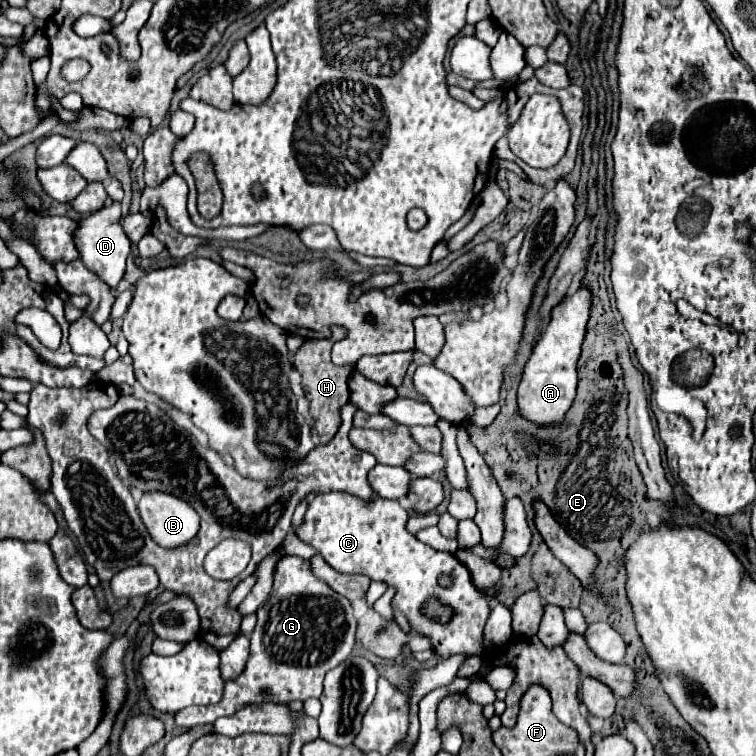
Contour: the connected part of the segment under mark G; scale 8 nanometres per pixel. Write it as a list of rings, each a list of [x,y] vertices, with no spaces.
[[[282,555],[274,569],[274,585],[270,591],[270,597],[260,605],[256,611],[258,623],[250,637],[250,657],[244,667],[244,671],[232,679],[224,681],[224,695],[220,703],[214,705],[198,705],[198,707],[186,707],[182,711],[174,713],[174,721],[178,727],[190,731],[200,725],[214,723],[214,719],[222,715],[232,715],[238,709],[250,705],[250,703],[288,703],[294,699],[306,701],[310,697],[322,695],[322,681],[324,675],[338,667],[344,659],[348,659],[352,647],[354,647],[354,633],[356,633],[356,619],[352,615],[350,601],[336,593],[332,587],[328,587],[324,581],[316,579],[310,571],[310,563],[302,557]]]

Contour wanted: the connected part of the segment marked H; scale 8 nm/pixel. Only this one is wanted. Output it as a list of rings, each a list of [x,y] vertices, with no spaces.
[[[308,339],[302,343],[302,347],[292,355],[292,365],[300,371],[302,375],[302,389],[304,395],[310,403],[310,417],[314,421],[314,429],[320,435],[318,441],[320,445],[328,443],[338,427],[340,427],[340,407],[344,403],[348,403],[350,399],[350,391],[348,391],[348,377],[352,373],[352,367],[348,365],[334,365],[330,361],[330,343],[324,339]]]

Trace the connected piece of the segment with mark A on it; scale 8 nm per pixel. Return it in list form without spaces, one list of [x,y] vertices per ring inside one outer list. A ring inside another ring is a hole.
[[[580,287],[570,299],[556,305],[552,319],[536,343],[518,387],[518,413],[538,427],[560,425],[576,397],[576,361],[590,313],[590,291]]]

